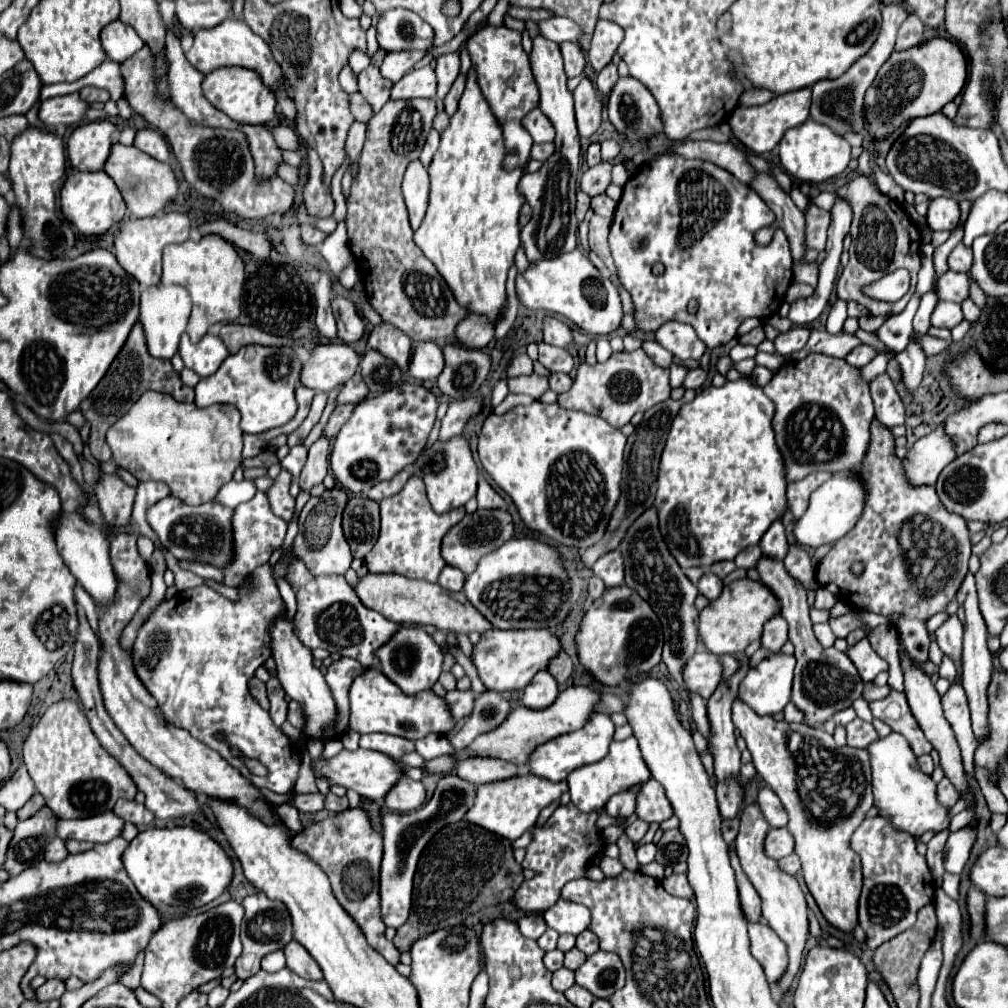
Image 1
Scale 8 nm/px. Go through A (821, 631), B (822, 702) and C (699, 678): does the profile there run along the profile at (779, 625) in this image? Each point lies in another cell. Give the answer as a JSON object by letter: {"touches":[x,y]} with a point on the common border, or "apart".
{"A":"apart","B":{"touches":[787,624]},"C":"apart"}

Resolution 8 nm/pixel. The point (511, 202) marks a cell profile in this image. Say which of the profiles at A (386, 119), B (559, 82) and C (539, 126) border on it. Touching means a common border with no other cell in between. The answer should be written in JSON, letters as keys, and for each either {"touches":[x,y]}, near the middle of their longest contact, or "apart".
{"A":{"touches":[438,274]},"B":{"touches":[517,188]},"C":"apart"}

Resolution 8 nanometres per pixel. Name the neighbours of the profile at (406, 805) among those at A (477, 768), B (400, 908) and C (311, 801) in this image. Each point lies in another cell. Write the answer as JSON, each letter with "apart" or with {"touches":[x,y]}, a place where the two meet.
{"A":"apart","B":{"touches":[406,812]},"C":"apart"}

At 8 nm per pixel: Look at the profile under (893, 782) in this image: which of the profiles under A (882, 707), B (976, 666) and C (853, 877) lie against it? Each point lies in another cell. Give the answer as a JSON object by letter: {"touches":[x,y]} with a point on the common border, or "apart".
{"A":{"touches":[907,741]},"B":"apart","C":{"touches":[871,775]}}

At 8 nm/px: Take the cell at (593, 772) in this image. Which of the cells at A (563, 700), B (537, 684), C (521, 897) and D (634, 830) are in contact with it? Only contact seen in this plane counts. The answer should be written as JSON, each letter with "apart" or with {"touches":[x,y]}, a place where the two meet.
{"A":"apart","B":"apart","C":{"touches":[582,810]},"D":"apart"}

